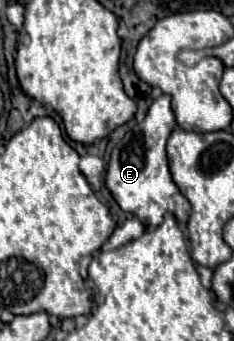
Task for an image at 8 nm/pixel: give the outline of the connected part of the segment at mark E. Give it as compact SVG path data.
M163 94L149 106L145 120L137 124L131 132L127 132L123 140L113 148L107 164L105 186L109 188L111 196L115 198L115 202L123 212L131 212L133 216L137 216L147 230L159 226L159 222L163 222L163 216L167 212L171 212L175 220L183 226L191 212L189 200L179 192L179 188L171 180L169 166L167 166L165 142L173 128L175 122L173 122L171 98Z

